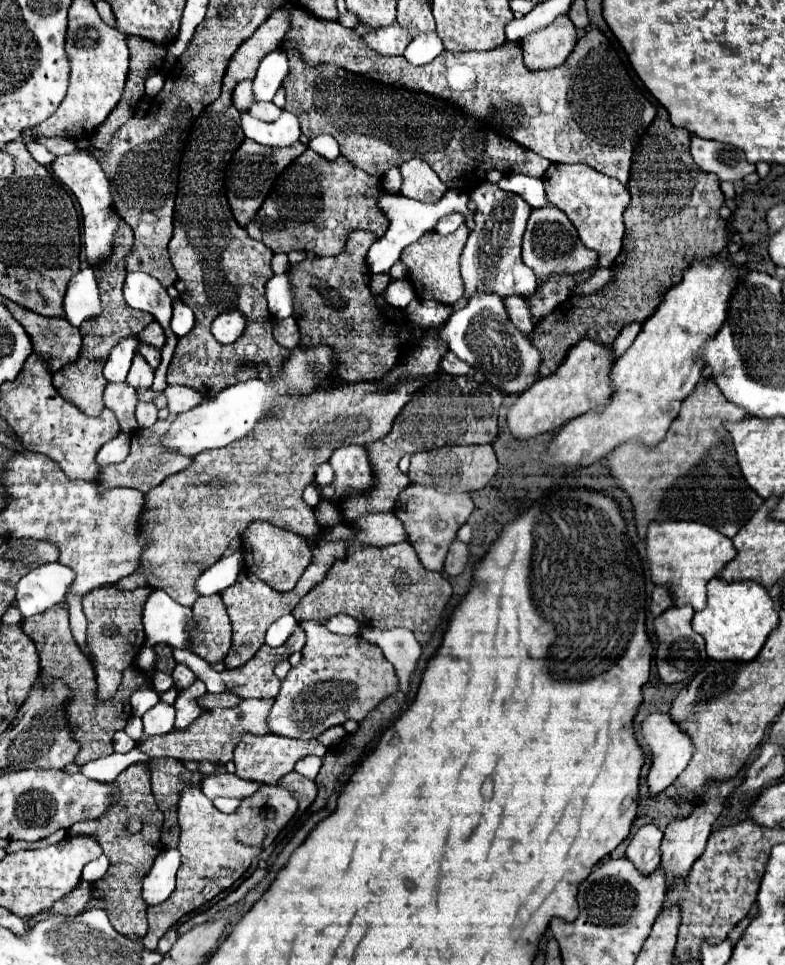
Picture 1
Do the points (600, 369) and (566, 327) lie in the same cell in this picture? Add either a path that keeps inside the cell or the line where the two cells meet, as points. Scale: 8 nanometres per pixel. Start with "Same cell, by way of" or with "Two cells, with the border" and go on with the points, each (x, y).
Two cells, with the border (539, 378), (555, 373), (564, 362), (566, 355), (580, 341), (590, 340), (604, 347), (611, 346)

